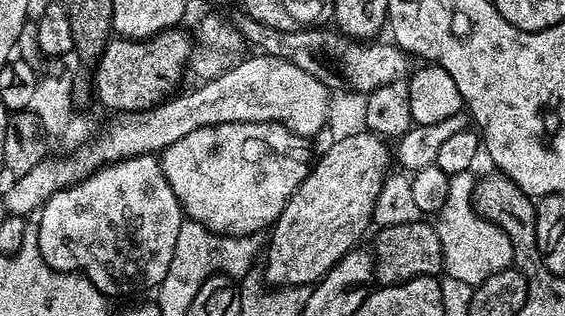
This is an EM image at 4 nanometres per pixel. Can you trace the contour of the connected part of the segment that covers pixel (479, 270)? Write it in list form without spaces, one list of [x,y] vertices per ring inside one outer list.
[[[471,171],[451,175],[444,207],[434,218],[434,227],[440,239],[443,271],[452,279],[466,284],[468,288],[482,283],[484,279],[498,271],[509,269],[513,265],[514,258],[514,245],[511,244],[507,234],[498,225],[480,217],[474,209],[473,195],[476,178],[472,175]]]

